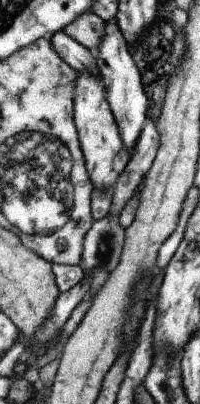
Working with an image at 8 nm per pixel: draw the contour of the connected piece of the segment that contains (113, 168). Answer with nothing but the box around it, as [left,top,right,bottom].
[77,74,130,191]

